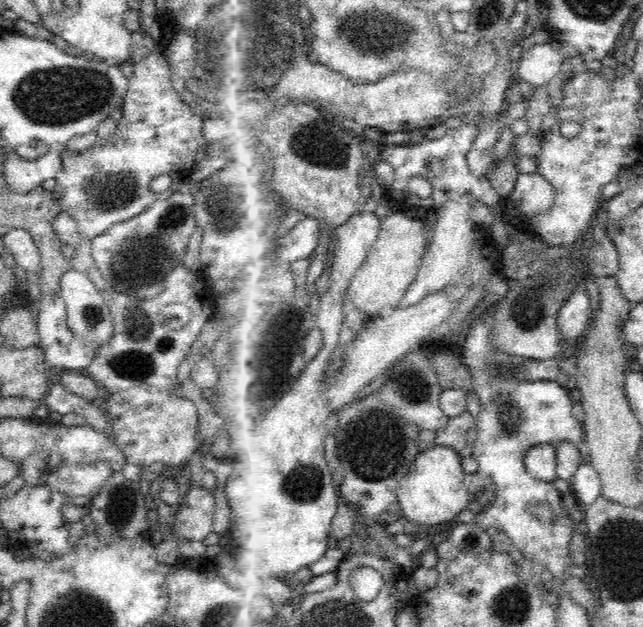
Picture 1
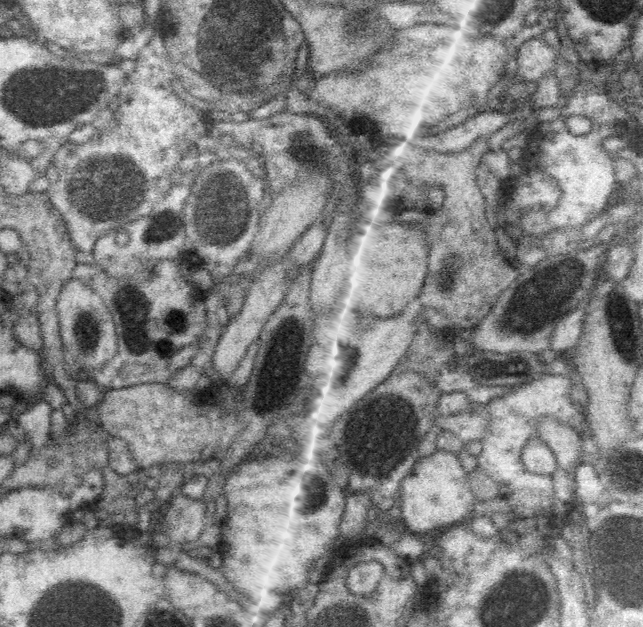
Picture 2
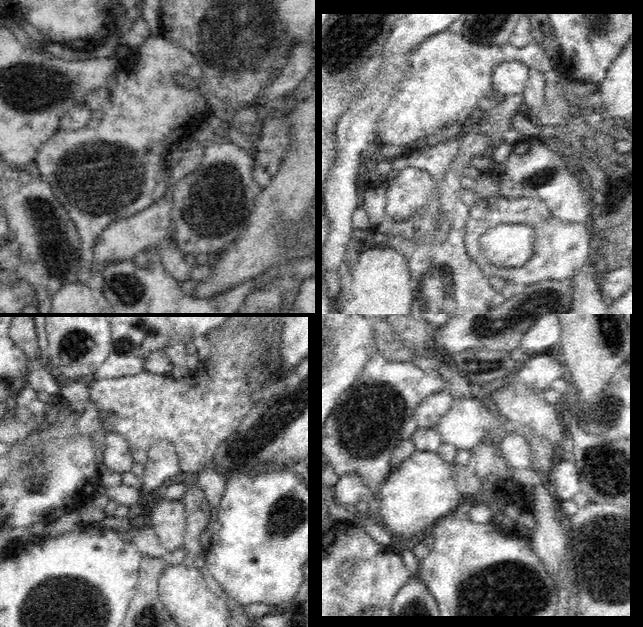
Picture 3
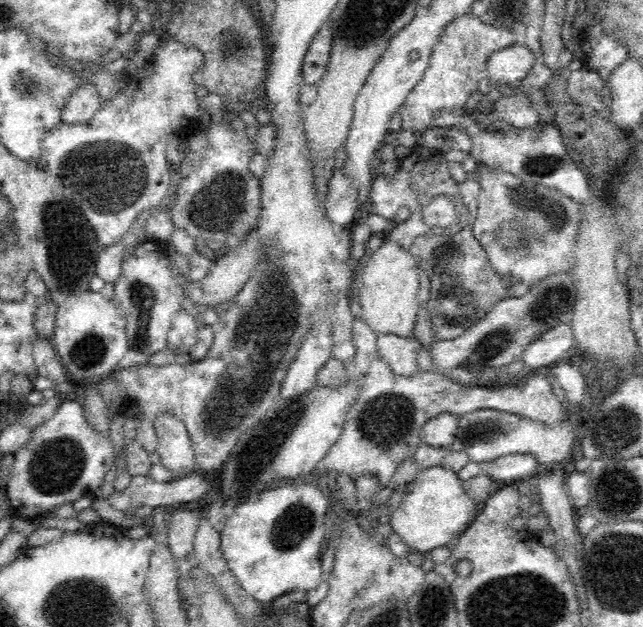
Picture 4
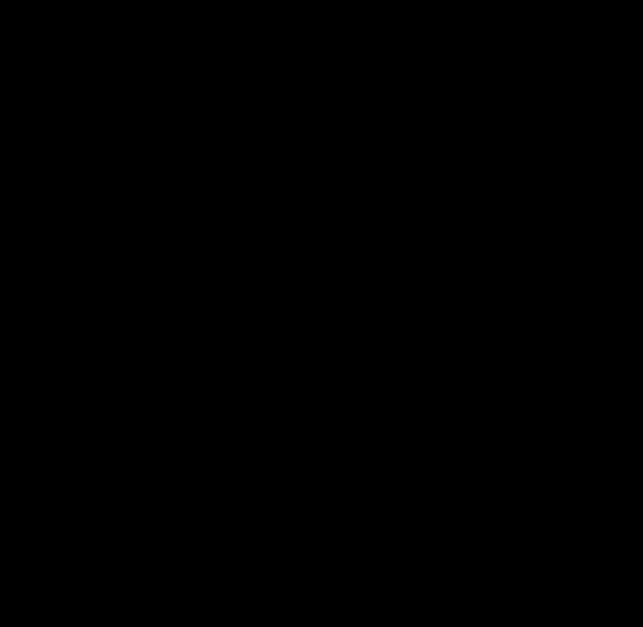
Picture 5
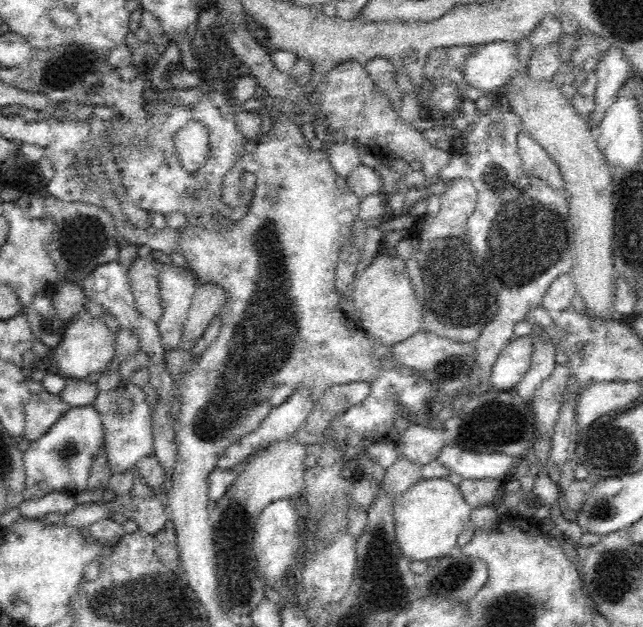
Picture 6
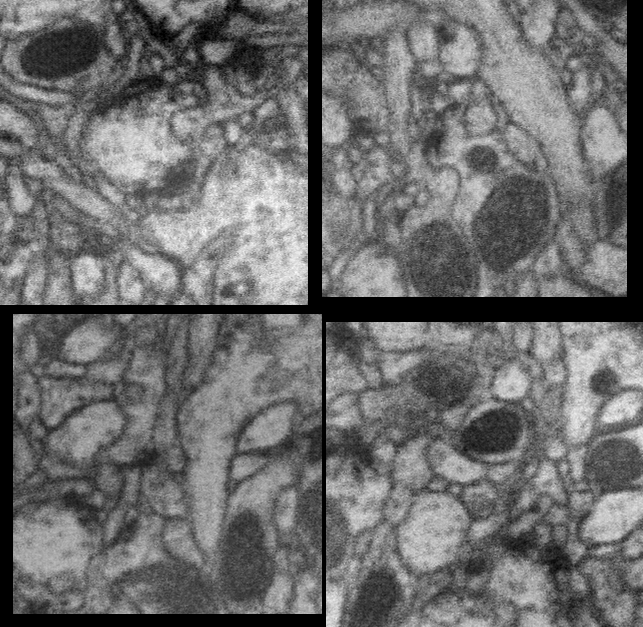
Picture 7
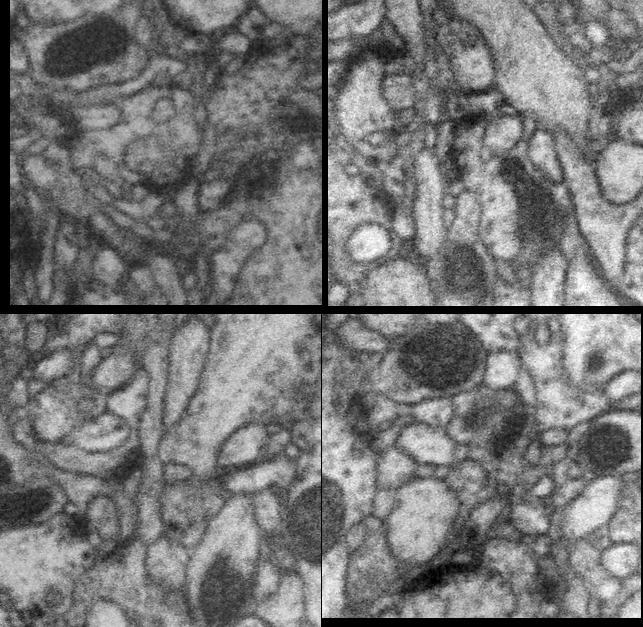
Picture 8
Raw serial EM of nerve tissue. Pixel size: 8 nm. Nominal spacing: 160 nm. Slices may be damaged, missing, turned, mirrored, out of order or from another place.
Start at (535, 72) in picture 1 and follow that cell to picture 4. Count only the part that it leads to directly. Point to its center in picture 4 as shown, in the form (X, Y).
(511, 65)

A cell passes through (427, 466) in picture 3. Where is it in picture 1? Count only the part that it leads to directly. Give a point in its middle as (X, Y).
(434, 492)

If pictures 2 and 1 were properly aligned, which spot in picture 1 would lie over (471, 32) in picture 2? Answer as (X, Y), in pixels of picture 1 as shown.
(471, 34)

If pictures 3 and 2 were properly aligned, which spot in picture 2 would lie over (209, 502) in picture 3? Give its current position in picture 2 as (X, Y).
(220, 506)

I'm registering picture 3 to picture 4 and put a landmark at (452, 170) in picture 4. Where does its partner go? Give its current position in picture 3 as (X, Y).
(440, 183)

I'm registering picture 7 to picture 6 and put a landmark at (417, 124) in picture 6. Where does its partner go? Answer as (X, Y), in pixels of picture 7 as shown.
(401, 107)

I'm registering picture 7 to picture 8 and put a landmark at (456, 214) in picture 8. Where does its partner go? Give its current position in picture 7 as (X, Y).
(434, 205)

